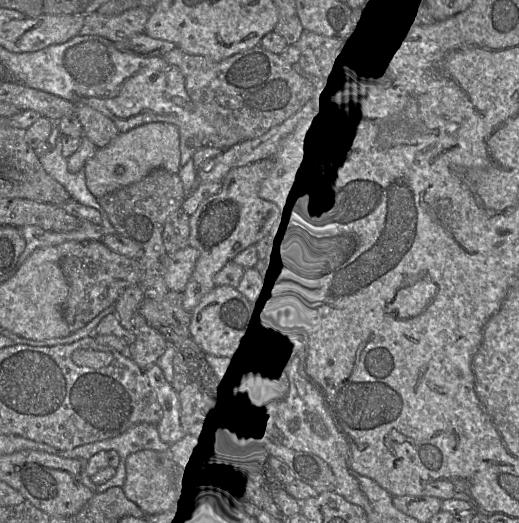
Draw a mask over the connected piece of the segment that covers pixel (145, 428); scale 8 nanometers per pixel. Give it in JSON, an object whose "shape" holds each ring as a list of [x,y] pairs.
{"shape":[[[141,423],[115,438],[82,445],[68,451],[58,450],[57,453],[49,454],[88,461],[96,453],[110,450],[118,452],[119,466],[116,469],[116,474],[110,480],[94,486],[95,493],[103,493],[111,487],[123,487],[126,478],[126,461],[130,454],[141,450],[165,452],[170,450],[170,445],[160,439],[157,425]]]}

